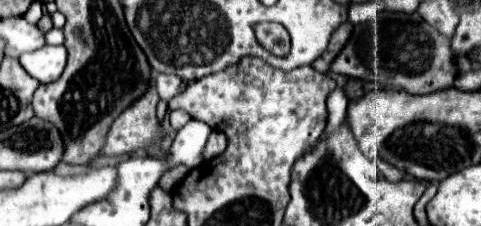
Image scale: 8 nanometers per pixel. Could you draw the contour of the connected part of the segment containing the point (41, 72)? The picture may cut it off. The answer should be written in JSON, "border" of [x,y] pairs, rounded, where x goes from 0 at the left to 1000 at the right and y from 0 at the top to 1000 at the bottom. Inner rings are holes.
{"border":[[[91,199],[67,235],[50,235],[42,243],[42,288],[58,314],[58,332],[67,332],[71,350],[79,350],[83,367],[108,367],[116,358],[137,288],[137,217],[125,208],[108,208],[108,199]]]}

